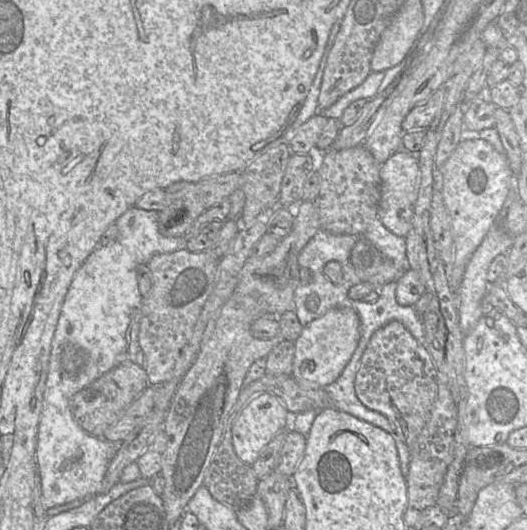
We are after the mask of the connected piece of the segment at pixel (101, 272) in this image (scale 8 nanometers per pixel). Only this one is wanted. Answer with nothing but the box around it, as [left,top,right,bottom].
[36,206,187,510]

